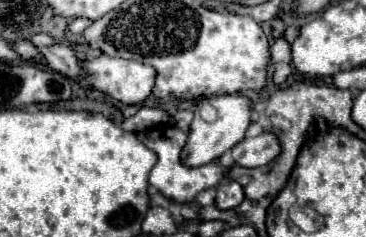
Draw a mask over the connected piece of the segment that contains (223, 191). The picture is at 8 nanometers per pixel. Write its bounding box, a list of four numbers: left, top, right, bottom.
[216,180,244,210]

